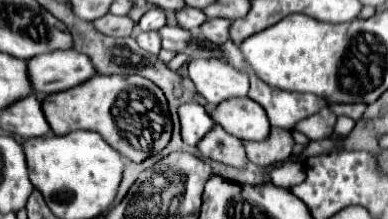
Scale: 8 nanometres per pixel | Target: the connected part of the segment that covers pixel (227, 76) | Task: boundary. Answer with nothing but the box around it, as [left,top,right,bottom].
[188,59,248,105]

